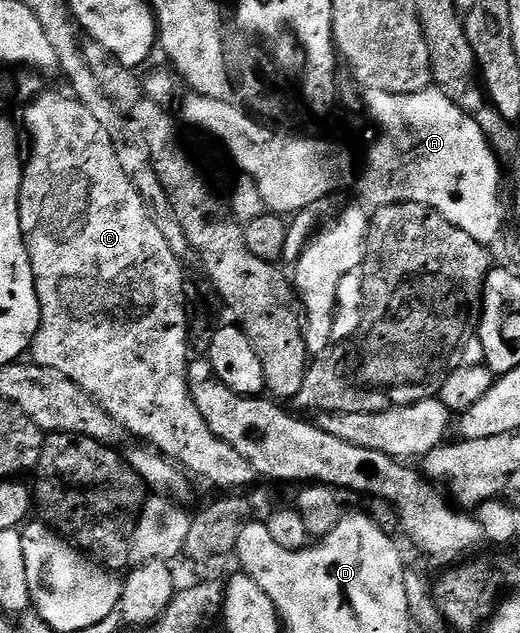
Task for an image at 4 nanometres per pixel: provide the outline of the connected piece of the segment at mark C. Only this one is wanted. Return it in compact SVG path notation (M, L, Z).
M43 91L41 96L31 100L25 105L22 120L26 123L26 132L34 143L34 149L24 164L22 174L22 194L18 197L18 209L20 210L20 226L22 235L26 237L26 249L32 262L34 271L33 279L36 282L38 301L40 302L40 326L34 335L32 345L35 354L35 364L60 370L68 379L75 380L98 404L106 410L109 416L118 421L127 433L139 436L139 441L153 446L162 456L177 462L187 473L195 476L207 476L218 488L226 488L227 493L234 494L239 490L246 490L255 483L256 473L252 465L228 442L216 438L212 430L204 422L200 410L196 408L196 402L190 396L190 383L186 377L188 357L192 349L188 343L188 308L186 304L186 288L182 285L182 268L178 256L172 254L172 246L160 234L160 226L156 226L154 215L146 203L145 198L136 190L134 183L124 174L124 166L120 166L120 158L116 158L116 150L112 146L112 138L108 138L108 130L100 126L100 122L73 95L61 96L58 92Z

